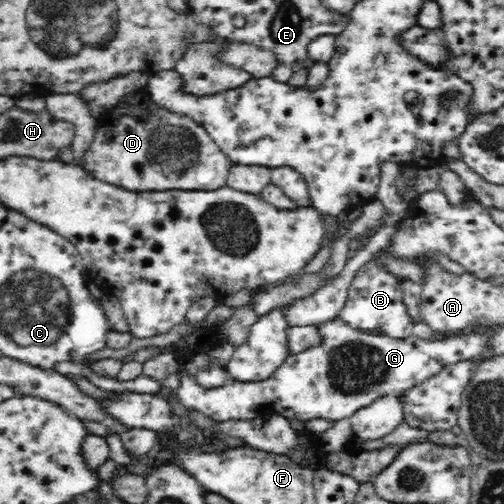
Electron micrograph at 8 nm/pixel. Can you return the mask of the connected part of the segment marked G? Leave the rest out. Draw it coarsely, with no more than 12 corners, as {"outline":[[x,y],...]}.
{"outline":[[322,322],[322,344],[262,382],[176,396],[219,423],[277,414],[336,422],[402,400],[481,334],[392,338]]}

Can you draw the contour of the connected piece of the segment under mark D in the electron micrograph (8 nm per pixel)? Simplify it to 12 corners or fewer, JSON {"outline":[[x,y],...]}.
{"outline":[[126,99],[86,166],[127,190],[216,190],[234,164],[200,124]]}

